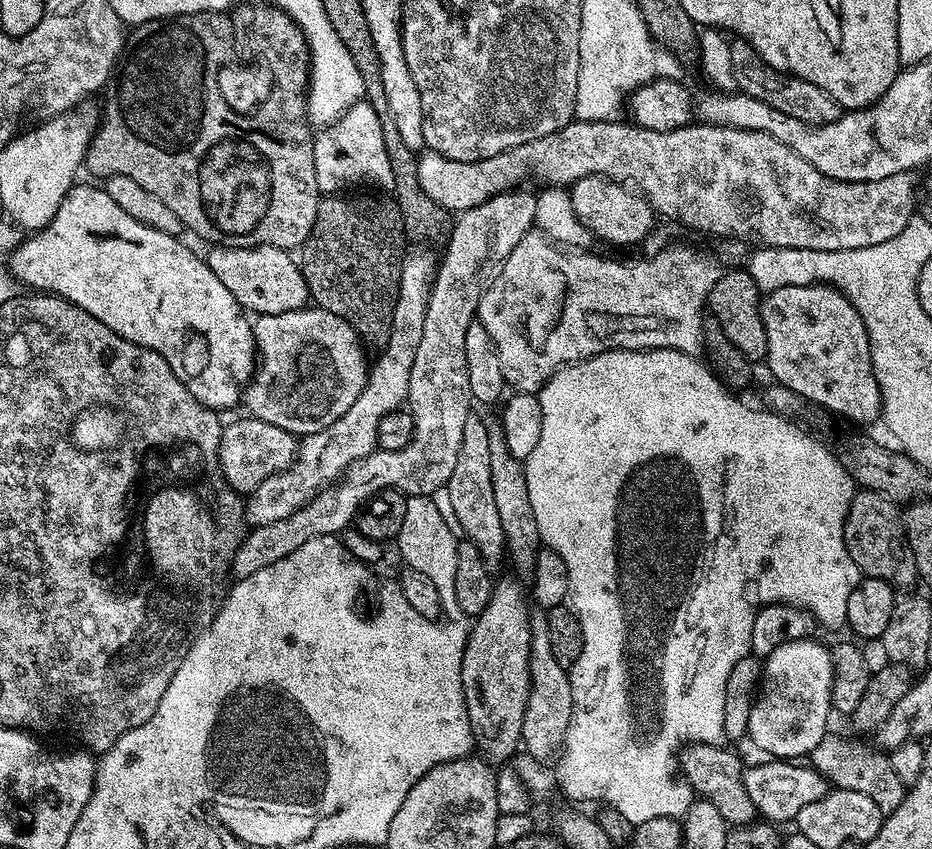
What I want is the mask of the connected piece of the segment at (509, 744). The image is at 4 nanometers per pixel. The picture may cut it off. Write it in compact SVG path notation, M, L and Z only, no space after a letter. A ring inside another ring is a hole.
M497 579L486 610L471 621L468 641L462 654L462 694L466 702L468 717L473 733L480 736L496 736L496 752L508 756L512 747L521 743L523 715L526 713L527 699L530 698L530 662L532 638L532 616L524 601L524 592L512 580Z

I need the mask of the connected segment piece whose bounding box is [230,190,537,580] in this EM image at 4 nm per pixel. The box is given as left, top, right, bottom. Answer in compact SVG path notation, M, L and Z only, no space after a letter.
M524 190L500 192L478 206L459 213L446 237L448 245L444 248L444 257L439 257L436 281L432 283L432 292L428 295L426 322L422 325L422 342L418 342L418 354L414 354L414 366L410 370L408 394L412 421L416 427L412 441L397 452L371 452L364 460L356 461L339 483L317 492L307 504L290 514L290 518L253 527L245 535L240 549L232 559L230 572L236 580L258 574L262 566L270 566L278 562L278 558L286 558L291 552L298 550L302 542L310 542L315 536L336 536L343 533L355 521L360 507L381 490L402 492L405 497L432 496L439 488L441 491L447 485L450 474L454 474L454 462L458 460L462 430L470 415L468 407L473 407L474 404L470 394L470 378L466 374L466 330L477 319L482 294L502 270L510 250L514 250L514 246L522 242L527 232L533 231L536 223L537 193L520 191Z

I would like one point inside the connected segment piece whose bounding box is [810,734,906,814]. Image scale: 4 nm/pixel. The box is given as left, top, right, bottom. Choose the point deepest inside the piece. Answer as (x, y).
(847, 765)

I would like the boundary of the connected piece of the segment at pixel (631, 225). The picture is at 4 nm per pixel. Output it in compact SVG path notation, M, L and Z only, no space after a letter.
M587 176L571 185L570 195L574 214L592 231L593 237L612 244L636 244L652 232L652 205L631 187L617 184L606 176Z

